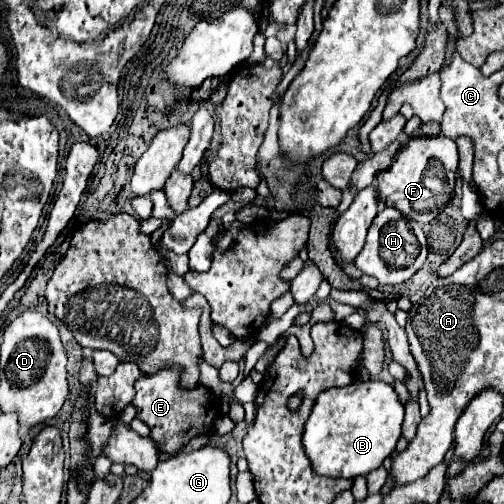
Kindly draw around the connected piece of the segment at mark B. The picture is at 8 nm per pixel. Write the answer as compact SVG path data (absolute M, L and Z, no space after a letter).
M370 379L370 381L354 381L348 387L332 387L320 393L314 403L310 419L306 421L304 449L318 475L354 479L358 475L368 475L370 471L378 469L382 461L396 449L396 443L402 435L400 431L402 421L404 421L404 405L400 403L394 387L384 381Z

